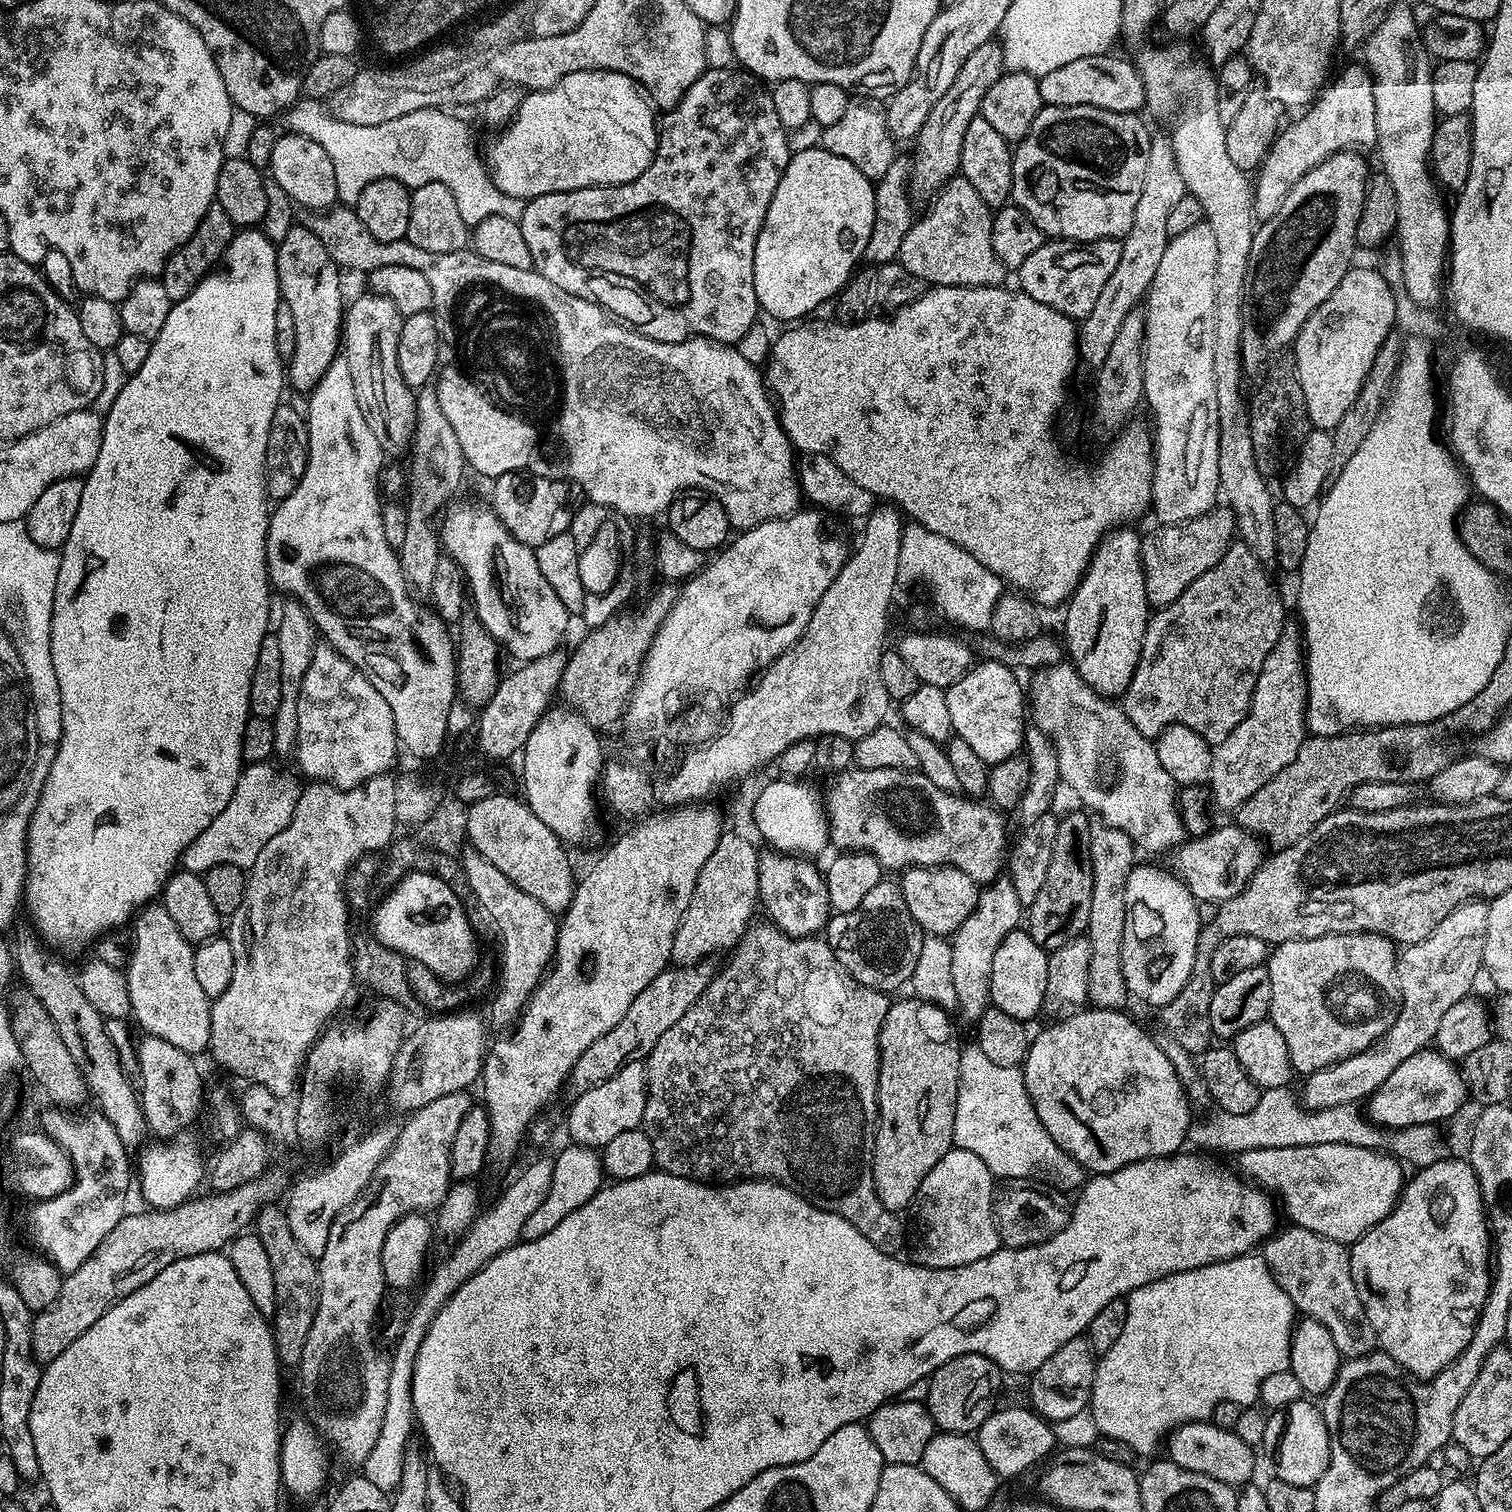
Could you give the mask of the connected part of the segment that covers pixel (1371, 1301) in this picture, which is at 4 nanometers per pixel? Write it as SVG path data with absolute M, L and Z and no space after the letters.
M1445 1158L1419 1169L1415 1174L1417 1176L1413 1180L1411 1177L1405 1183L1400 1199L1397 1200L1392 1212L1386 1214L1386 1218L1382 1218L1382 1222L1378 1222L1378 1226L1371 1228L1362 1239L1351 1245L1348 1257L1350 1258L1350 1274L1358 1290L1358 1298L1362 1298L1364 1303L1366 1318L1370 1318L1370 1326L1374 1326L1379 1351L1394 1358L1394 1362L1398 1362L1398 1366L1409 1376L1426 1381L1449 1368L1464 1353L1466 1346L1474 1338L1476 1324L1480 1321L1480 1311L1484 1309L1484 1304L1488 1300L1488 1290L1492 1287L1494 1276L1490 1271L1490 1220L1486 1215L1486 1200L1480 1195L1480 1179L1477 1178L1471 1163L1464 1158L1461 1160Z

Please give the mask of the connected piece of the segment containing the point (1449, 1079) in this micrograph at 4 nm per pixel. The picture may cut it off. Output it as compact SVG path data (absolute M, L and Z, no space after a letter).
M1427 1047L1406 1058L1384 1085L1372 1093L1366 1108L1371 1119L1383 1128L1409 1128L1415 1124L1439 1125L1440 1120L1450 1119L1468 1099L1463 1071L1447 1056Z

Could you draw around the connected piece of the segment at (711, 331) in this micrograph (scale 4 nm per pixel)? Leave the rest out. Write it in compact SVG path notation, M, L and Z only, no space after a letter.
M739 66L731 67L709 67L698 78L698 82L694 82L694 86L686 90L683 98L663 113L658 124L656 157L652 159L643 174L634 178L634 182L579 188L569 192L551 192L531 197L525 203L524 212L518 221L522 238L526 238L526 246L530 246L532 267L536 271L550 278L554 286L562 286L562 290L570 294L596 301L605 313L611 314L617 321L631 326L635 331L658 342L673 344L694 336L702 336L709 340L716 340L720 344L736 346L758 320L756 316L758 305L754 294L754 246L758 242L758 234L770 210L770 198L774 198L774 190L778 190L778 182L788 165L789 133L774 111L771 91L765 87L760 77L745 72Z

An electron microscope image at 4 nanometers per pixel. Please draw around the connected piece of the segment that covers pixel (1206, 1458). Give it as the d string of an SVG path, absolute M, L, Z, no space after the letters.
M1195 1420L1192 1424L1184 1424L1167 1437L1167 1459L1186 1470L1194 1470L1194 1474L1206 1474L1206 1478L1214 1478L1223 1484L1243 1486L1253 1479L1256 1472L1257 1453L1231 1428L1219 1428L1211 1422Z

